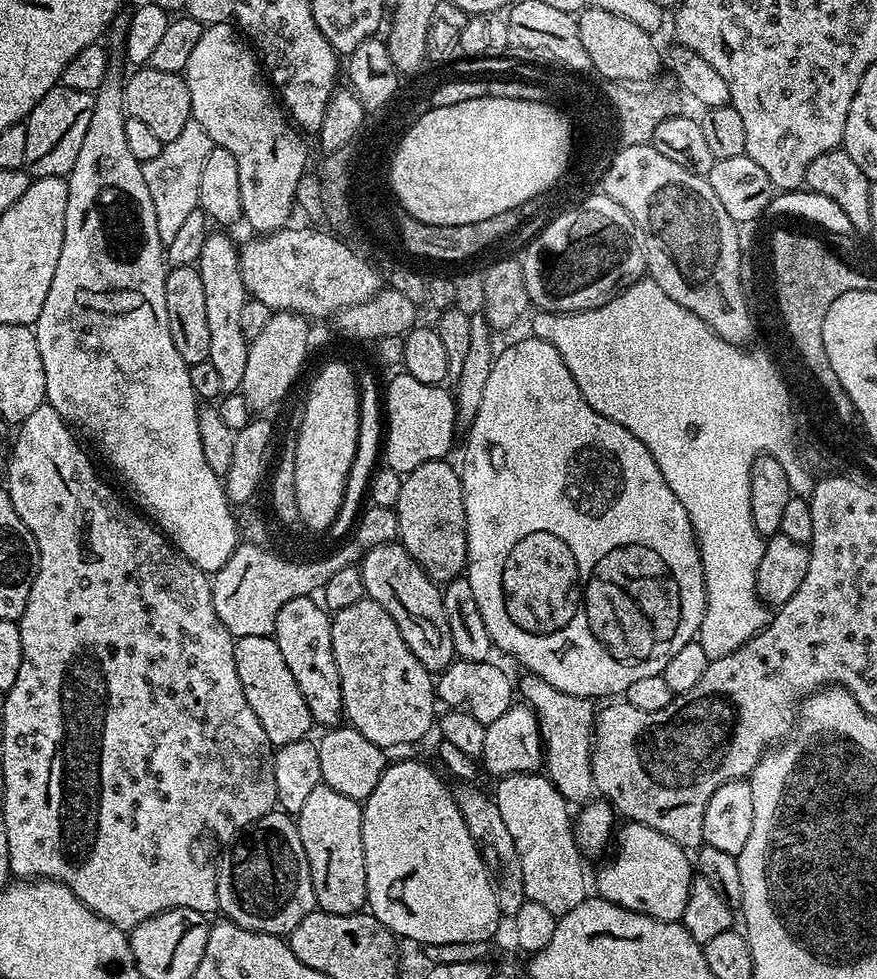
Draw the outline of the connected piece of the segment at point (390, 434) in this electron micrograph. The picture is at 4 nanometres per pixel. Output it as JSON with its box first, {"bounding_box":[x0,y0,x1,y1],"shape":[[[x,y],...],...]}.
{"bounding_box":[382,374,458,474],"shape":[[[399,374],[386,384],[382,408],[386,413],[386,439],[382,444],[382,460],[394,471],[407,474],[422,462],[445,459],[452,448],[452,439],[458,435],[456,402],[447,387],[418,382],[418,378]]]}

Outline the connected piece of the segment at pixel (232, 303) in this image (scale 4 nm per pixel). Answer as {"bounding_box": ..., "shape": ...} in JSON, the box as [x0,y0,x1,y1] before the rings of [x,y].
{"bounding_box":[198,231,250,393],"shape":[[[213,231],[206,238],[198,267],[206,294],[206,322],[210,325],[210,354],[207,360],[214,362],[224,391],[229,393],[239,389],[242,374],[246,371],[246,354],[250,341],[242,334],[241,315],[242,306],[250,297],[242,282],[237,245],[232,245],[231,238],[220,232],[223,231]]]}

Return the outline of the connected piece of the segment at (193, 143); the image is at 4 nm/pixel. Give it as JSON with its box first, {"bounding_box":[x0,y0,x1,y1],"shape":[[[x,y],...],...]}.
{"bounding_box":[143,122,213,246],"shape":[[[189,122],[186,130],[182,130],[182,134],[174,138],[174,142],[164,145],[157,157],[143,161],[146,187],[150,189],[150,198],[154,202],[154,218],[158,218],[158,238],[166,246],[174,242],[186,217],[194,214],[194,210],[200,207],[198,185],[202,179],[202,166],[213,147],[210,134],[206,134],[200,124]]]}

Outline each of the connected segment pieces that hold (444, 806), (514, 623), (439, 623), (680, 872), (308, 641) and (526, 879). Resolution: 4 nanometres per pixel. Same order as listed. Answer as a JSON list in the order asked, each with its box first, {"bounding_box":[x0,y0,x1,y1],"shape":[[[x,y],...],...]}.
[{"bounding_box":[362,760,502,946],"shape":[[[400,760],[389,763],[388,769],[378,778],[378,786],[363,801],[364,817],[362,818],[362,846],[366,854],[366,890],[368,891],[367,907],[373,916],[392,931],[393,936],[408,940],[417,940],[420,946],[425,944],[441,944],[442,942],[488,942],[500,928],[502,917],[498,910],[498,902],[494,902],[494,885],[484,859],[480,857],[480,845],[470,834],[466,826],[466,818],[462,818],[462,810],[458,806],[453,789],[444,785],[444,780],[428,764],[420,760]]]},{"bounding_box":[459,334,708,698],"shape":[[[531,334],[525,336],[525,340],[516,340],[509,348],[504,348],[501,352],[499,349],[495,353],[490,366],[490,375],[486,381],[486,391],[482,393],[482,406],[478,406],[478,414],[474,418],[471,428],[466,432],[468,445],[464,448],[464,468],[459,469],[467,520],[468,563],[466,575],[471,588],[474,589],[474,599],[478,601],[478,611],[482,614],[482,622],[486,622],[486,630],[490,630],[492,643],[499,651],[501,648],[506,655],[513,656],[524,667],[524,670],[527,670],[531,675],[542,678],[542,682],[550,682],[550,686],[554,686],[554,690],[562,690],[566,694],[589,698],[597,698],[596,696],[616,698],[624,693],[634,681],[646,678],[650,674],[663,673],[666,662],[670,662],[670,658],[674,658],[674,654],[678,654],[678,650],[682,650],[682,646],[686,646],[686,642],[697,639],[704,611],[708,605],[700,545],[696,543],[696,535],[692,529],[686,506],[682,506],[682,502],[678,502],[678,494],[674,494],[674,490],[670,490],[670,486],[666,486],[666,478],[662,478],[662,470],[658,468],[658,462],[654,462],[650,450],[646,446],[642,446],[642,442],[638,442],[638,438],[634,438],[634,434],[630,434],[630,430],[626,430],[626,426],[618,426],[618,422],[610,422],[610,418],[598,414],[598,410],[594,410],[594,406],[590,406],[590,402],[586,402],[586,398],[582,398],[582,390],[578,390],[578,382],[574,382],[570,370],[566,370],[566,362],[562,362],[562,354],[558,354],[558,350],[554,350],[554,346],[550,346],[550,342],[539,340],[537,336]]]},{"bounding_box":[358,542,457,674],"shape":[[[393,542],[374,546],[358,565],[367,599],[378,602],[398,626],[402,642],[410,646],[410,654],[422,662],[424,669],[433,674],[445,672],[457,659],[454,638],[450,638],[450,625],[446,622],[446,610],[442,606],[442,588],[431,580],[418,566],[418,562],[406,551],[403,544]]]},{"bounding_box":[594,822,694,921],"shape":[[[631,822],[625,823],[623,826],[625,827],[624,833],[622,833],[621,836],[619,833],[614,840],[614,848],[616,844],[616,857],[613,858],[612,864],[604,864],[601,866],[600,873],[596,876],[596,884],[594,880],[595,891],[603,898],[603,900],[614,902],[618,906],[622,906],[631,912],[646,914],[650,918],[658,918],[659,920],[679,921],[686,910],[686,898],[690,898],[690,886],[692,885],[692,878],[694,875],[694,864],[690,859],[689,853],[676,845],[670,838],[666,838],[666,834],[658,834],[658,830],[650,830],[650,826],[642,826],[641,824],[634,824]]]},{"bounding_box":[274,596,344,730],"shape":[[[303,596],[286,602],[278,610],[274,639],[286,666],[290,666],[290,674],[294,674],[294,682],[298,682],[298,690],[302,690],[302,698],[306,698],[306,706],[310,706],[313,725],[321,724],[321,729],[327,730],[337,727],[344,716],[342,678],[338,678],[338,662],[334,662],[332,653],[329,613],[314,601],[312,596]]]},{"bounding_box":[495,772,590,918],"shape":[[[515,772],[499,777],[495,784],[498,814],[502,814],[502,822],[510,829],[514,847],[522,858],[522,882],[526,885],[528,899],[546,906],[557,918],[565,916],[590,892],[589,881],[588,884],[584,881],[585,857],[576,843],[574,816],[568,801],[547,775],[540,772]]]}]

